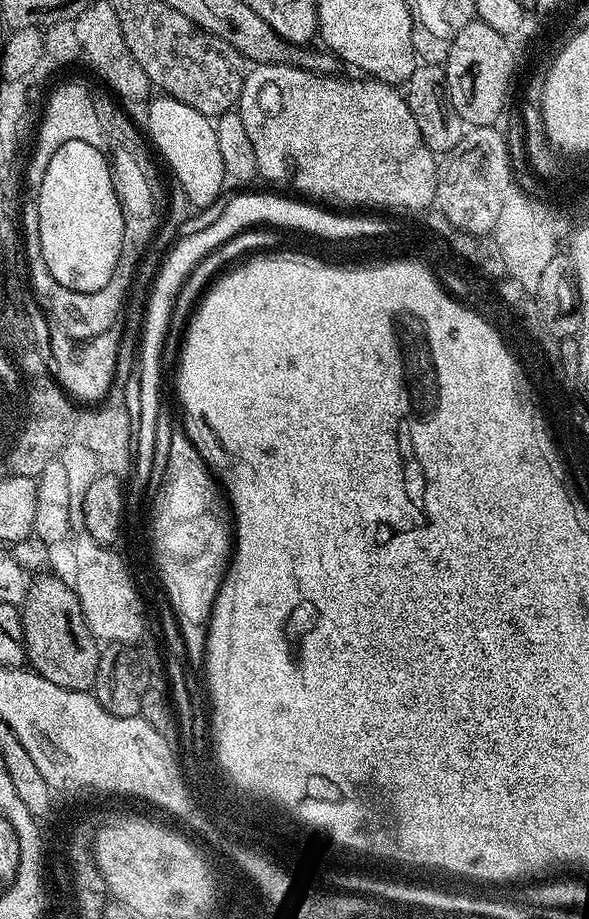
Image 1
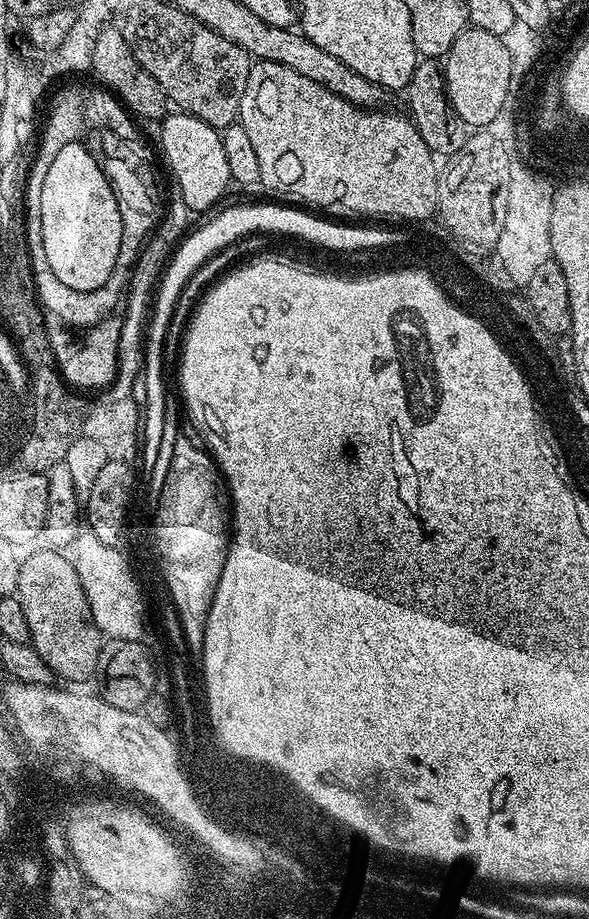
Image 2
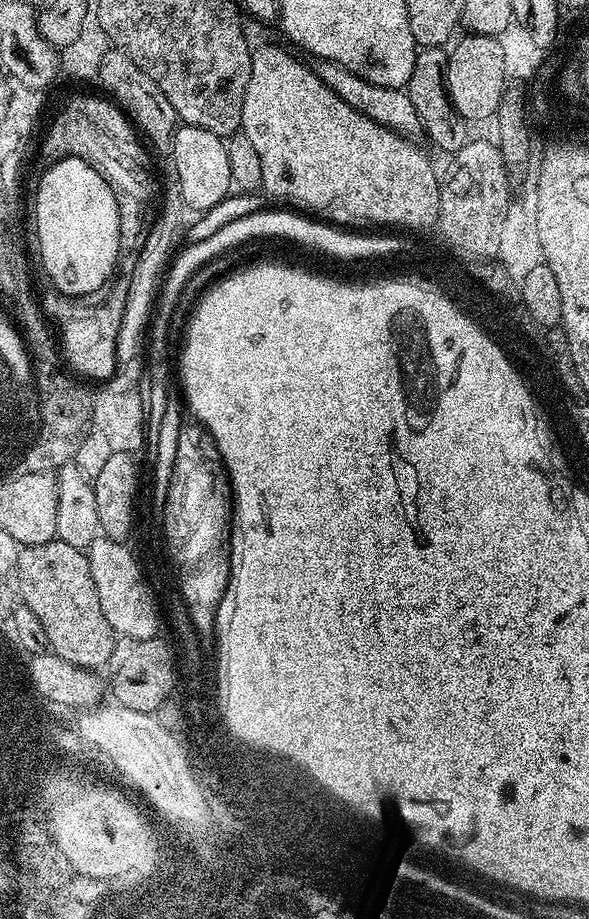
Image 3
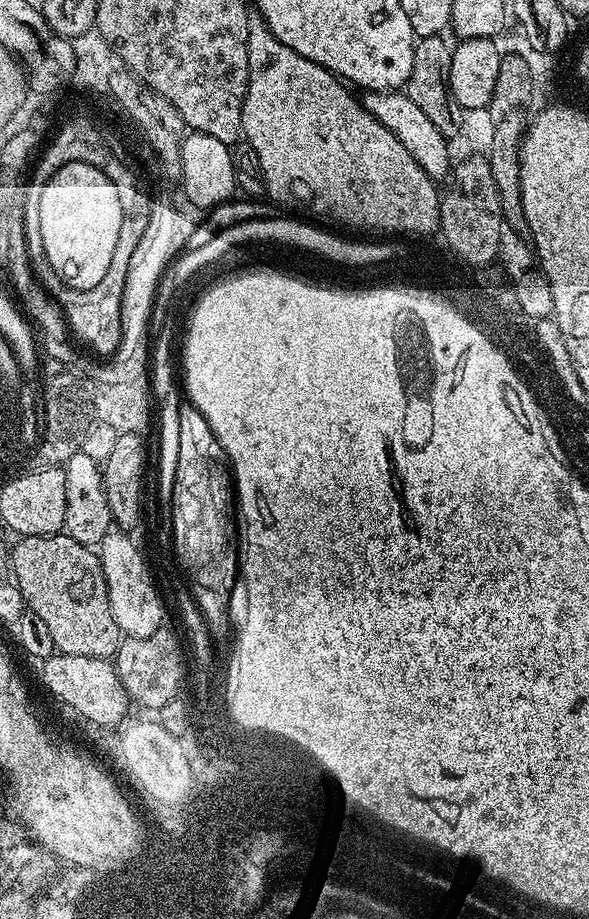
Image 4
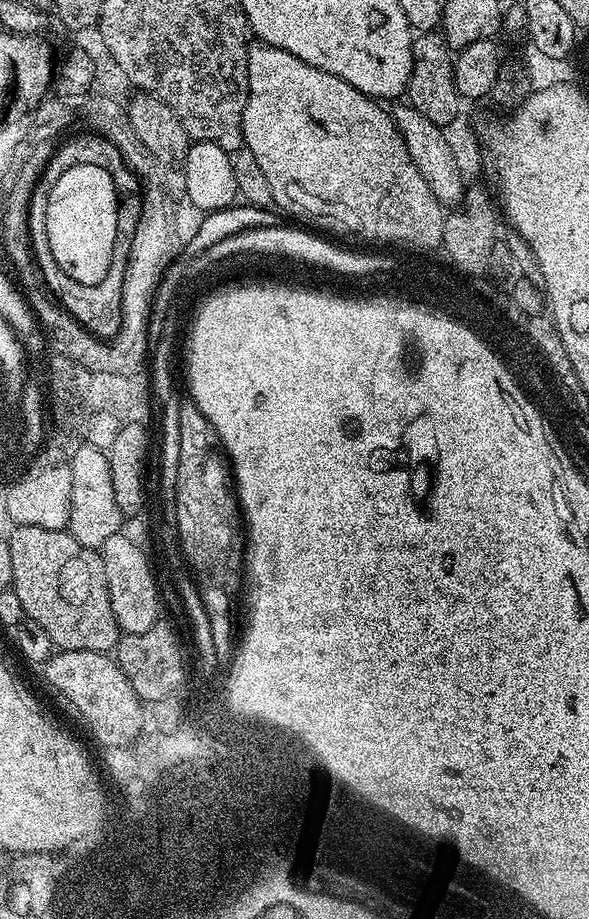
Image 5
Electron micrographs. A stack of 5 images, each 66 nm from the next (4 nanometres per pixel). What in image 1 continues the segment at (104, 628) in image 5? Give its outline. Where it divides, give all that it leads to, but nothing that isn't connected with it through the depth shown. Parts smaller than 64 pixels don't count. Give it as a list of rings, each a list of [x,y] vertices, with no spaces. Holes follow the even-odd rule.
[[[48,574],[37,575],[27,585],[27,596],[22,603],[22,626],[24,627],[22,643],[27,663],[30,665],[31,671],[46,678],[46,682],[54,682],[54,686],[62,686],[71,692],[88,692],[94,686],[98,674],[101,645],[93,636],[90,626],[87,625],[73,585],[67,579],[64,581],[59,580],[56,576],[44,575]]]

